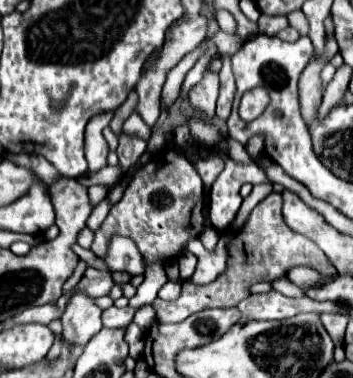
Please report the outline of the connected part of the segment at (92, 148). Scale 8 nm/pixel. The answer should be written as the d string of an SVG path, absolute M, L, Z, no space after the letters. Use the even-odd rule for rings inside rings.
M103 112L97 114L89 120L87 130L85 130L85 158L89 162L89 172L95 172L103 166L107 166L107 142L101 134L101 130L109 124L109 120L113 118L113 112Z

